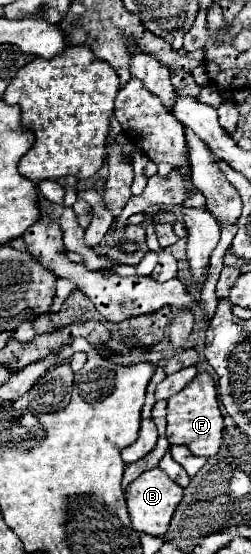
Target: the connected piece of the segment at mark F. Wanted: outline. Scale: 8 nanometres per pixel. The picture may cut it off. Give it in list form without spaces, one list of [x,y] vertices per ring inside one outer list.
[[[200,372],[194,376],[194,380],[184,386],[178,394],[174,394],[168,400],[168,412],[166,412],[166,438],[170,444],[182,444],[186,446],[194,456],[210,458],[218,452],[222,444],[222,428],[224,428],[224,418],[218,406],[218,394],[216,386],[210,374]]]

